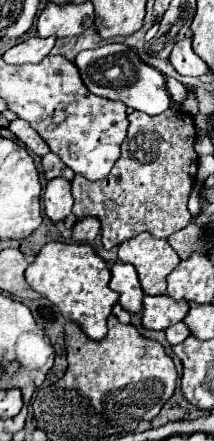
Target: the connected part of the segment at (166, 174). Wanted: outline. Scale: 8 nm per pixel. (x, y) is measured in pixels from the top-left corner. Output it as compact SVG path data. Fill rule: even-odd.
M175 105L157 117L133 111L129 115L127 137L121 145L121 157L111 173L101 181L89 181L83 175L75 175L75 217L97 217L101 221L101 241L105 249L113 249L141 231L167 239L171 233L183 229L191 223L187 199L197 177L195 139L197 131L193 117Z

